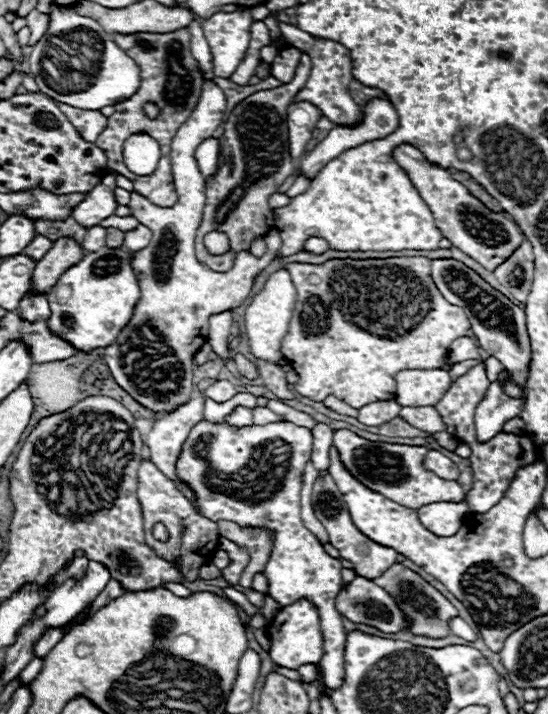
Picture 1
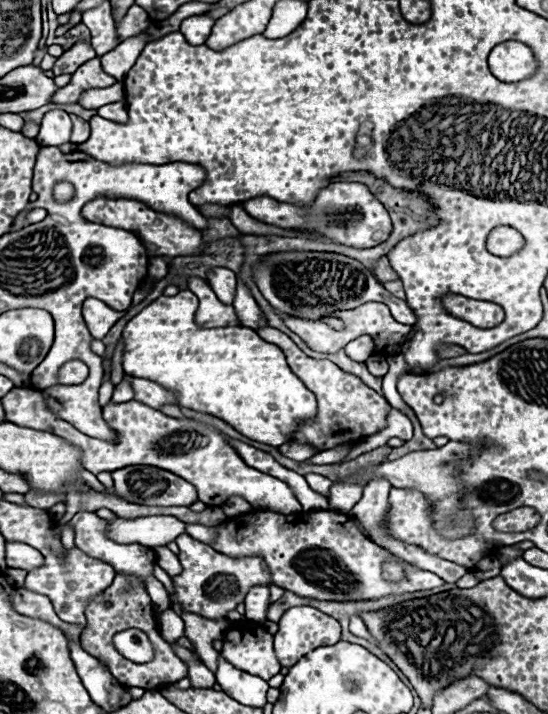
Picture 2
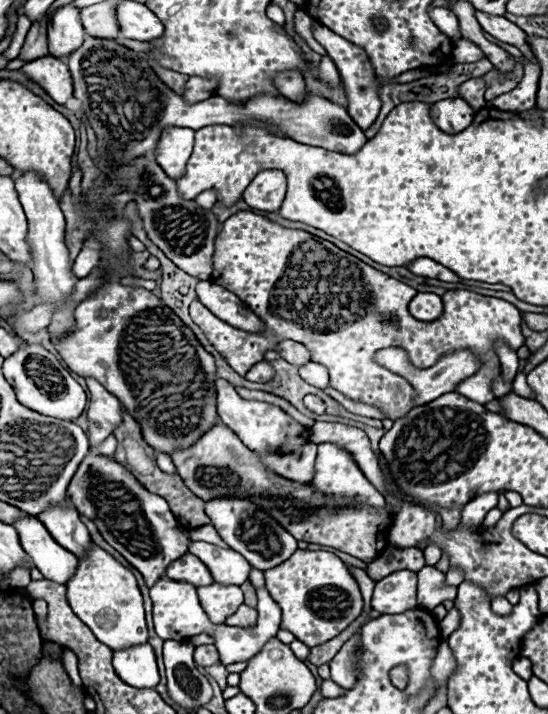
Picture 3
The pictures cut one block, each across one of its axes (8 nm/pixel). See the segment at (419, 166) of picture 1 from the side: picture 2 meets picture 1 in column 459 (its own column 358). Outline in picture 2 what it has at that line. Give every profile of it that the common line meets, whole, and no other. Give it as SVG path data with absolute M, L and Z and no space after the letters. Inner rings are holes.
M334 182L328 188L320 190L314 206L310 210L302 210L288 202L278 202L270 196L256 196L242 202L242 208L256 220L274 224L280 228L296 228L322 234L332 242L354 246L354 248L374 248L388 240L392 232L392 220L382 202L368 190L362 182Z

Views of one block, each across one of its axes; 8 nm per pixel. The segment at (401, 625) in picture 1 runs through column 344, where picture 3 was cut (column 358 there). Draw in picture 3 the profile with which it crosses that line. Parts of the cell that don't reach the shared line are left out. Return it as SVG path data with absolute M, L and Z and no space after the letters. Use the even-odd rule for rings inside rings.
M296 550L286 562L270 568L264 572L266 588L270 590L272 600L282 610L282 630L288 630L296 636L296 640L304 642L306 646L320 646L332 638L336 638L342 630L346 630L360 614L362 614L362 598L356 580L348 574L344 562L332 552L312 552L312 550Z

